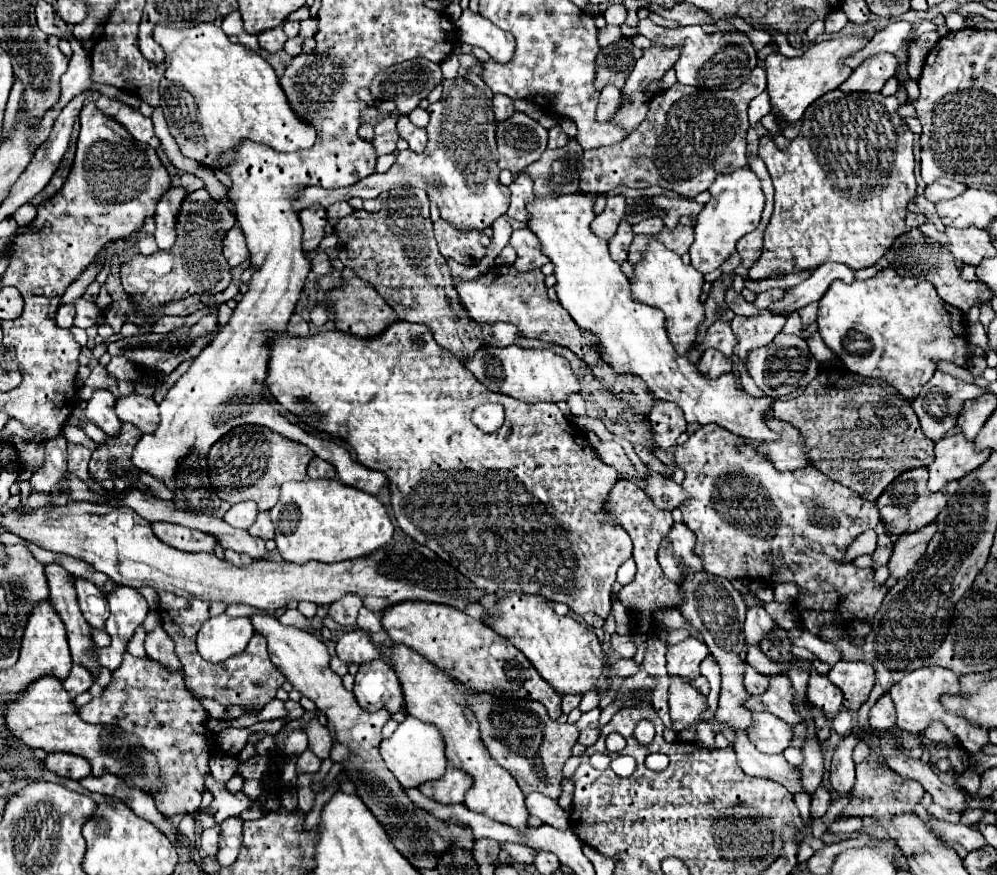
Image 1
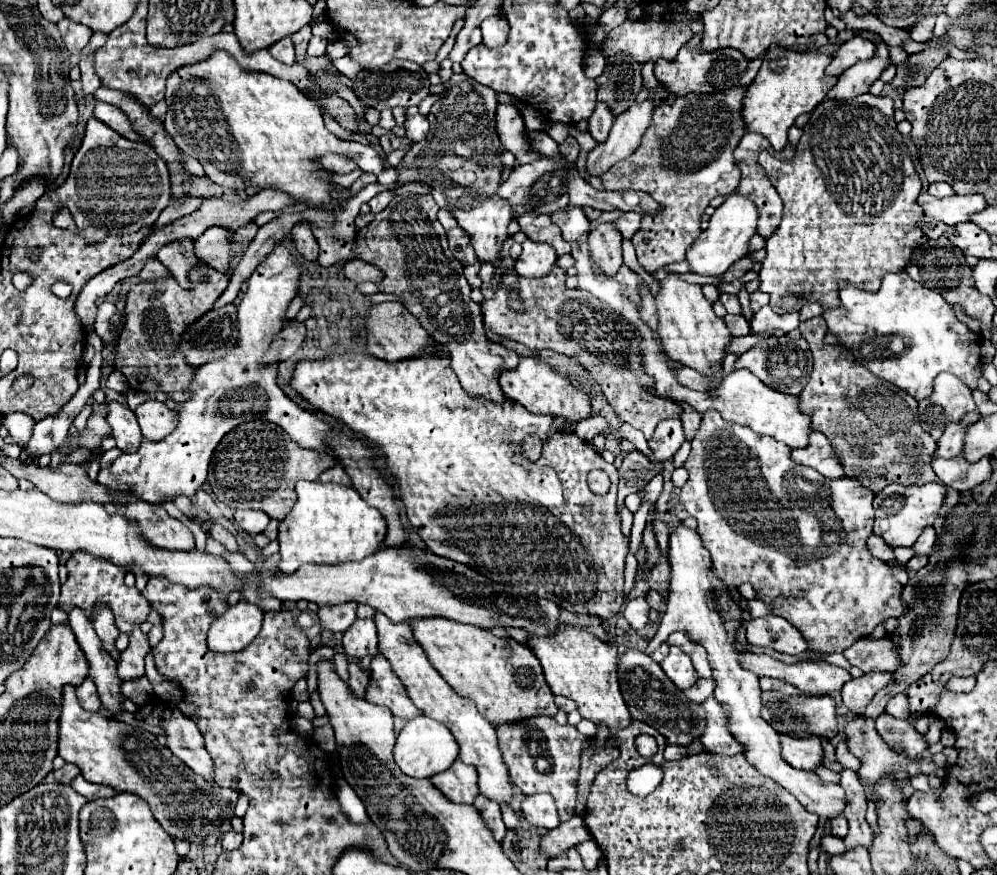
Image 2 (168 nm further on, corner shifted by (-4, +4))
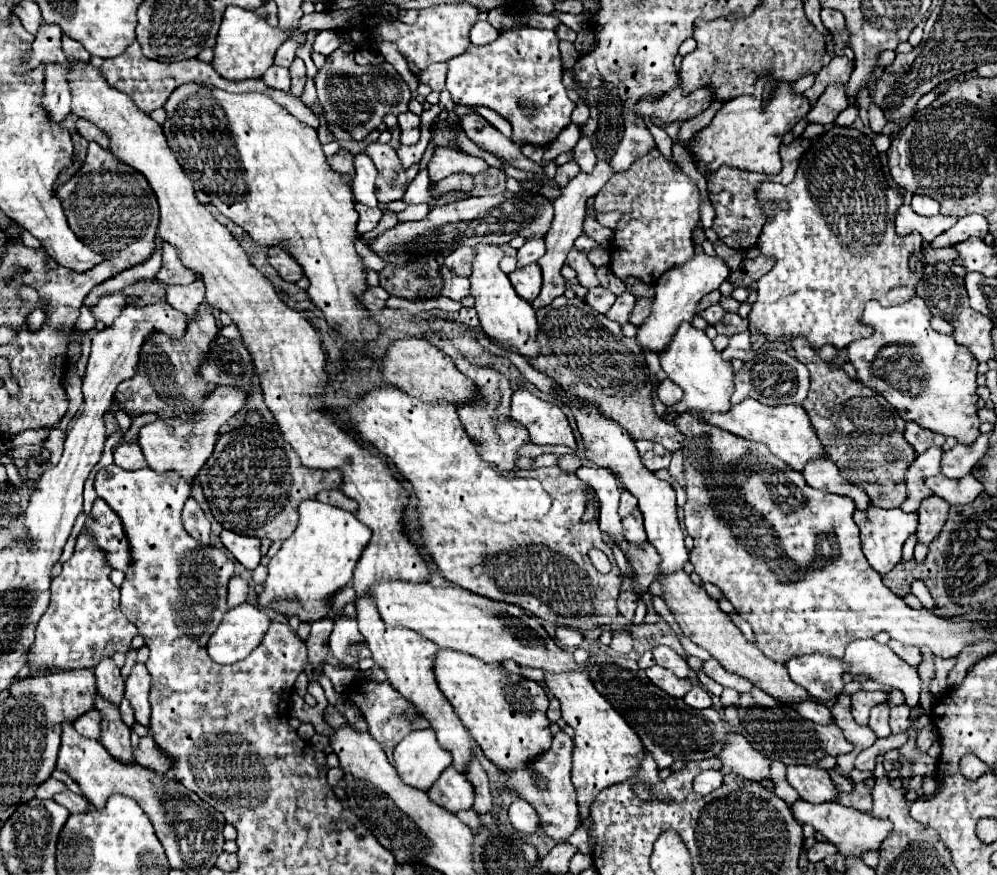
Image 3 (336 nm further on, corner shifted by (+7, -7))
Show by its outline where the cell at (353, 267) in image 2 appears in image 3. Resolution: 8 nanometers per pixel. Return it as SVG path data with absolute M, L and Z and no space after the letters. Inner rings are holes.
M368 286L368 288L364 290L360 302L362 302L368 310L380 310L380 308L384 308L386 298L388 298L388 294L384 292L384 288L380 288L380 286Z

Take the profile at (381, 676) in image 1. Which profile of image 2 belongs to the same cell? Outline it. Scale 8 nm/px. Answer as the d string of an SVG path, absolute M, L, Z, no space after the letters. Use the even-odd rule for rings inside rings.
M377 653L371 661L371 679L365 699L373 705L389 707L393 715L403 717L407 721L421 715L421 711L411 703L403 683L393 673L389 661L381 653Z

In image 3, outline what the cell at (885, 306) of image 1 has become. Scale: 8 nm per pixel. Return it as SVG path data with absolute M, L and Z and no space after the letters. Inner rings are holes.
M914 296L908 302L896 304L896 306L882 306L878 300L868 302L868 308L864 310L862 316L862 324L874 328L874 334L868 338L860 338L854 340L846 352L848 352L848 360L850 364L856 368L858 372L858 380L862 384L866 384L868 388L872 388L874 392L882 394L898 412L900 416L908 422L918 422L920 426L934 430L938 434L944 436L954 436L960 444L972 444L980 430L980 420L978 420L978 394L976 394L976 366L978 362L974 360L974 356L970 354L970 350L966 346L956 344L956 340L952 336L940 334L930 326L932 314L928 310L928 306L924 304L922 298Z

